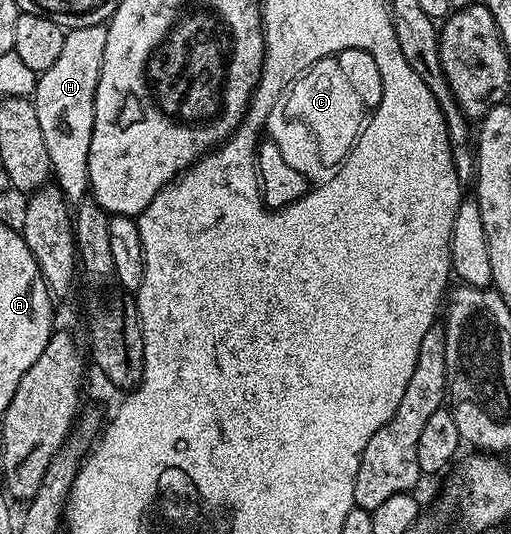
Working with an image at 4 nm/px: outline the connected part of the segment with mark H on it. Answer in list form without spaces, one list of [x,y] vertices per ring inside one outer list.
[[[105,26],[67,30],[60,57],[56,57],[47,71],[38,75],[32,96],[36,118],[40,120],[40,129],[44,132],[44,145],[48,148],[53,182],[70,205],[81,203],[90,190],[88,149],[92,145],[96,89],[104,65],[104,45],[107,41]]]

